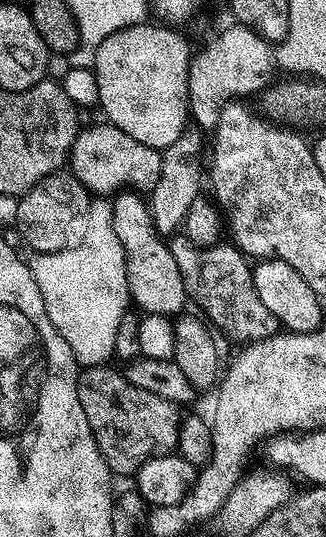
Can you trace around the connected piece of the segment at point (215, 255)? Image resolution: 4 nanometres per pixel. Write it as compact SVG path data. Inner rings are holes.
M175 237L170 240L169 246L173 261L177 261L177 269L183 278L183 288L187 290L188 300L200 307L198 310L205 316L206 322L220 336L231 331L231 339L236 345L259 342L278 332L281 325L255 295L255 289L251 285L248 256L238 247L226 242L220 241L214 247L197 247L186 237ZM222 299L231 299L231 327L215 312L215 306Z

